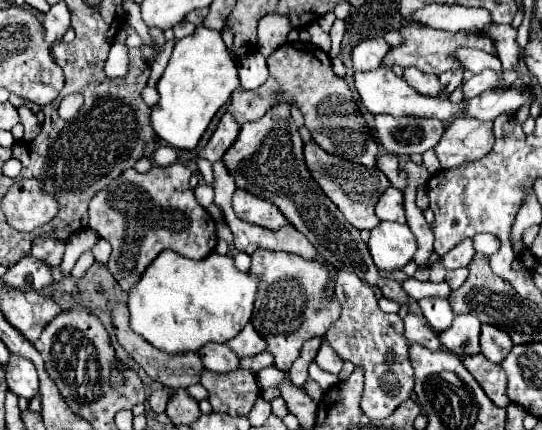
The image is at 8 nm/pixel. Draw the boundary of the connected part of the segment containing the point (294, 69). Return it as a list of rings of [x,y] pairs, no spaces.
[[[302,41],[284,43],[268,57],[268,69],[270,77],[262,87],[254,91],[244,91],[238,87],[230,97],[228,111],[236,117],[236,121],[240,121],[240,125],[258,121],[276,101],[288,101],[290,105],[300,107],[310,135],[324,151],[348,157],[350,161],[362,163],[366,167],[376,165],[378,141],[366,125],[350,85],[332,71],[332,61],[326,51]]]

